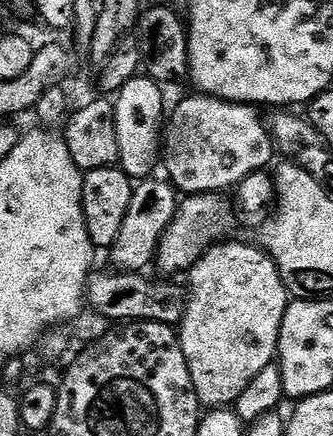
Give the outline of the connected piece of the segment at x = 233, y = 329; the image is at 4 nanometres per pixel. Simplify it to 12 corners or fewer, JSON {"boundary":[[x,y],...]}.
{"boundary":[[261,245],[188,271],[194,391],[230,408],[275,361],[288,291]]}

